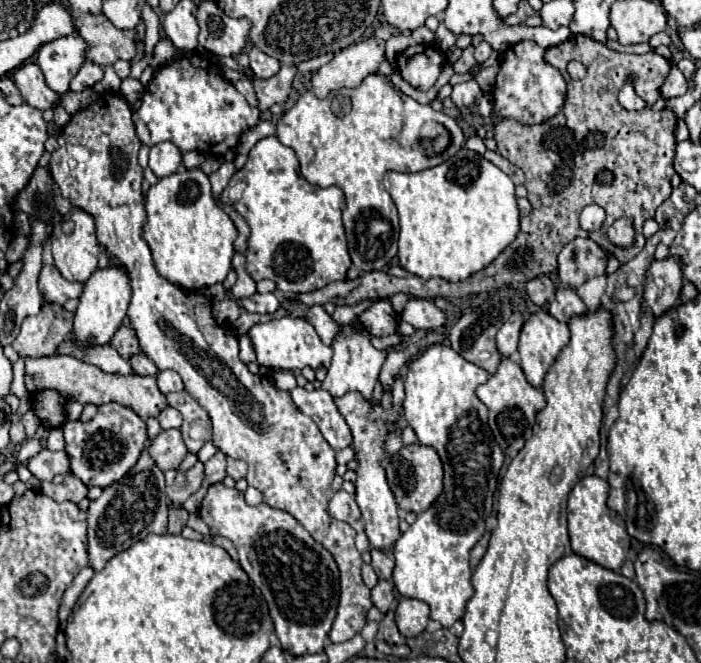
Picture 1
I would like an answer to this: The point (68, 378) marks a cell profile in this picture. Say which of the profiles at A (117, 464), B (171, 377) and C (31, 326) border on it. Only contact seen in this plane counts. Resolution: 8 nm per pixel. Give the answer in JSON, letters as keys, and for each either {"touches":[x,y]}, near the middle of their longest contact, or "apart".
{"A":{"touches":[126,407]},"B":{"touches":[158,387]},"C":{"touches":[40,357]}}

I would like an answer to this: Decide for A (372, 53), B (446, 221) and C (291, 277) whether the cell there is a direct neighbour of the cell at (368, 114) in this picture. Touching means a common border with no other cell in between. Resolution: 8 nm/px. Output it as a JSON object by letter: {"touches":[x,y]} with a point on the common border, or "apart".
{"A":{"touches":[339,89]},"B":{"touches":[394,200]},"C":{"touches":[321,187]}}

